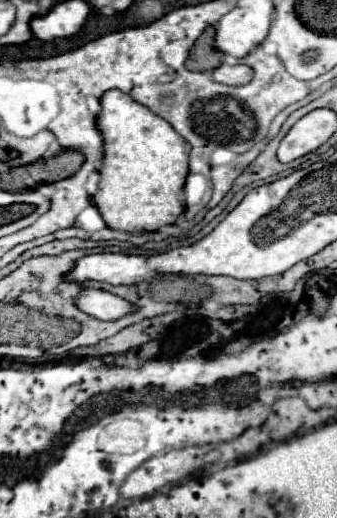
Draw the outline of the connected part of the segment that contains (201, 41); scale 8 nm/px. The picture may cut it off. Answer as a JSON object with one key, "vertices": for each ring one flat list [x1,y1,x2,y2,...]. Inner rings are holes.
{"vertices":[[208,27,198,37,198,41,194,43,194,47,190,51,190,57,186,61,186,67,190,71,212,71,212,69,222,65,224,53,220,53,214,47,214,37,216,37,216,29,214,27]]}

